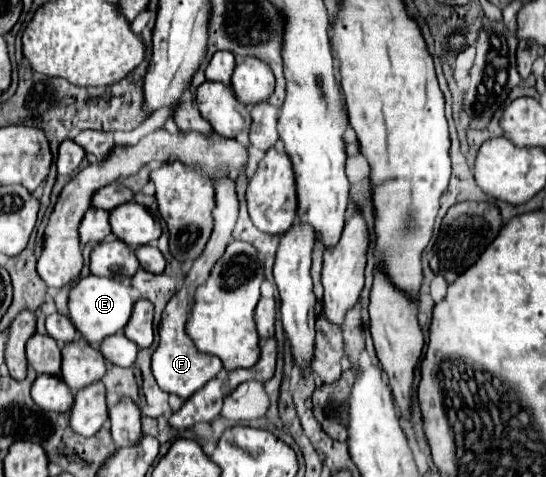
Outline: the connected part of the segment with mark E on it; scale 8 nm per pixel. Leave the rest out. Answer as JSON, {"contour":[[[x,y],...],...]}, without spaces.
{"contour":[[[88,275],[80,279],[72,287],[70,297],[68,297],[70,319],[74,327],[82,333],[82,337],[90,343],[102,341],[108,335],[122,331],[132,315],[132,307],[134,307],[134,293],[128,281],[114,281],[114,279],[98,277],[98,275]]]}

